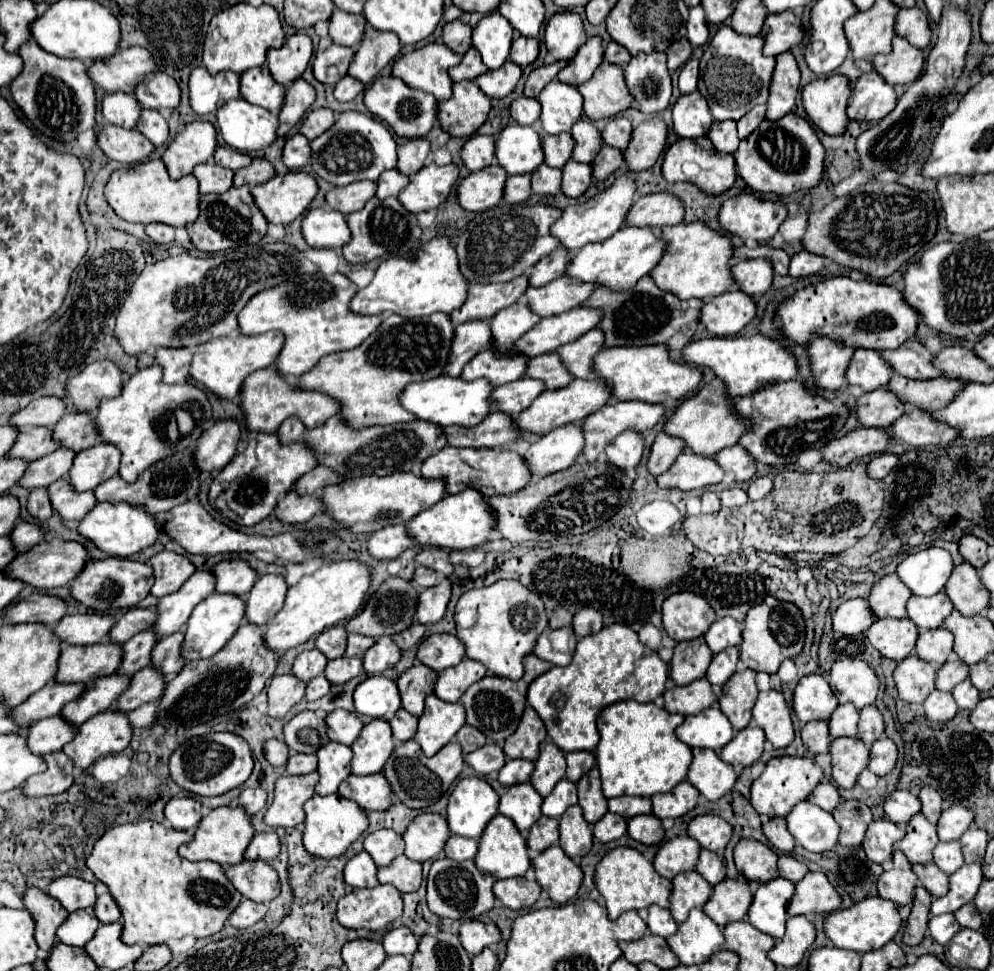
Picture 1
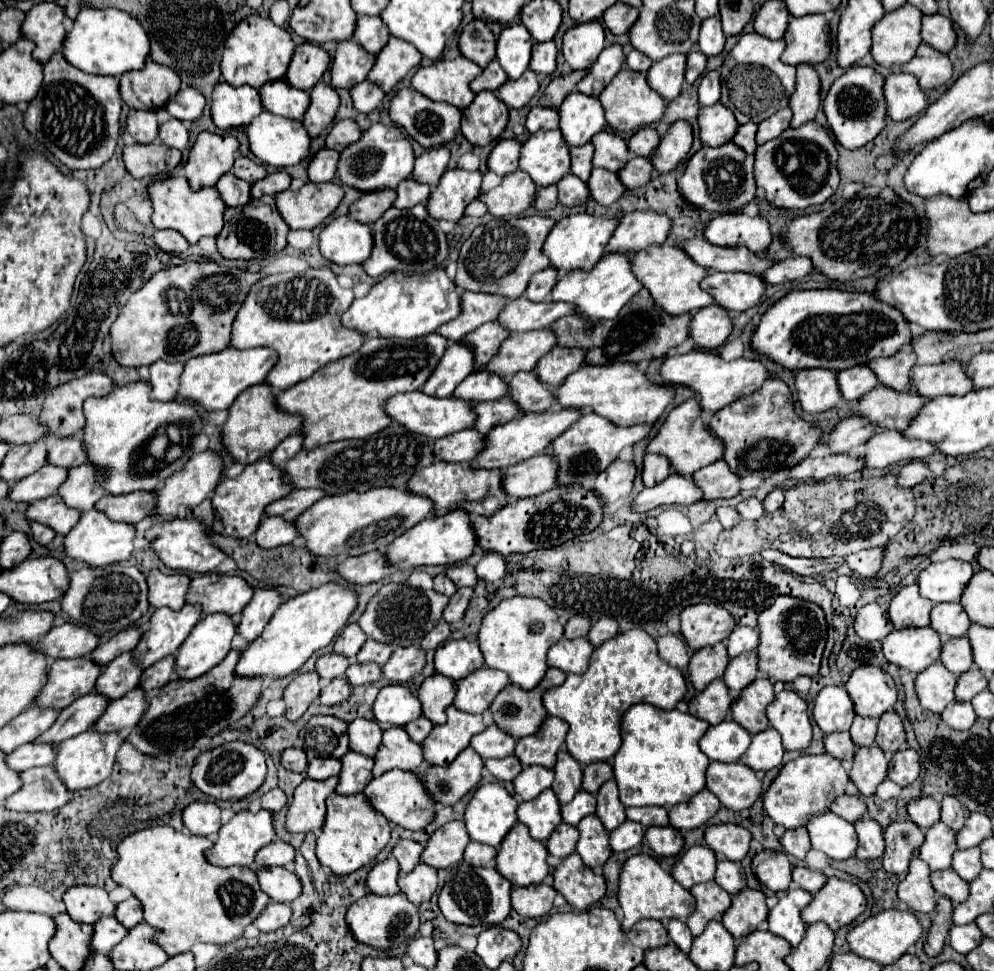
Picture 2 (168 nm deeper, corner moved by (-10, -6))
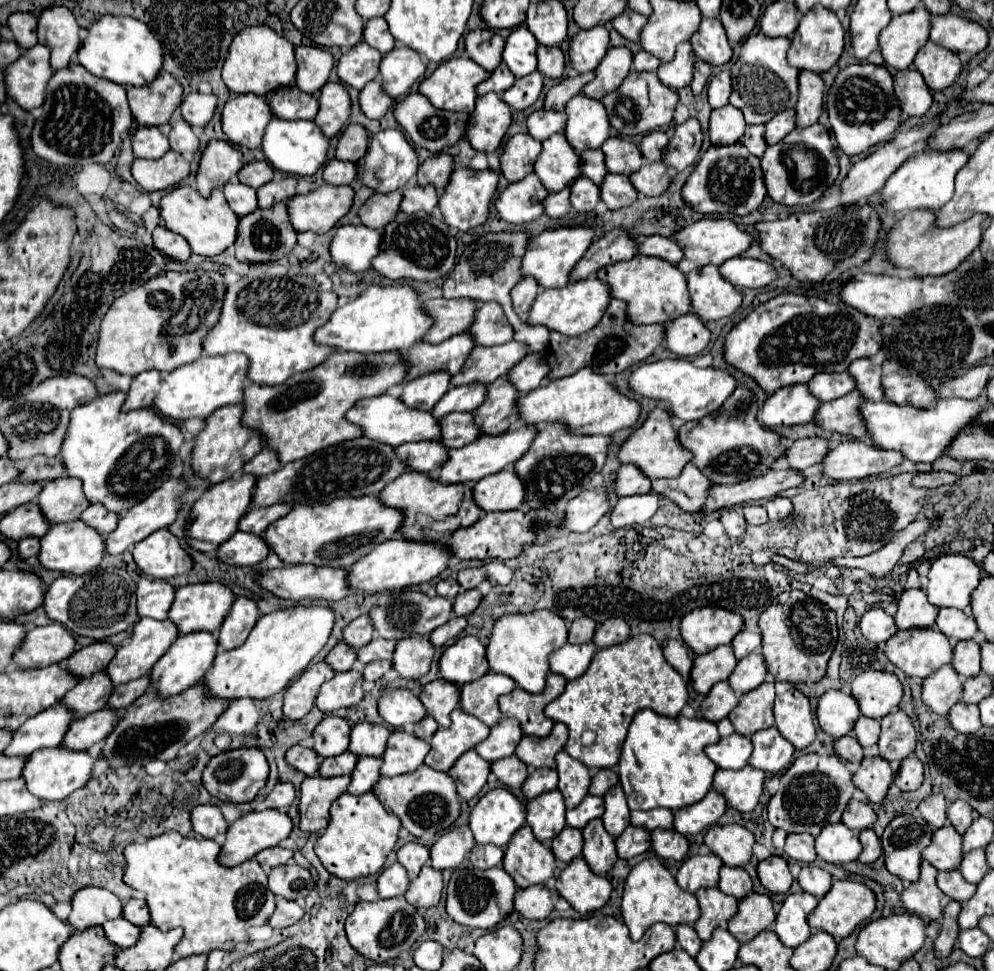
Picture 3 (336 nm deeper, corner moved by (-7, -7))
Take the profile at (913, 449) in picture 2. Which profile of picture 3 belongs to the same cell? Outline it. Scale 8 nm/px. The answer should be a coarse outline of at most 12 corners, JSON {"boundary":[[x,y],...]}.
{"boundary":[[843,441],[823,457],[835,481],[879,475],[899,465],[899,453],[865,441]]}

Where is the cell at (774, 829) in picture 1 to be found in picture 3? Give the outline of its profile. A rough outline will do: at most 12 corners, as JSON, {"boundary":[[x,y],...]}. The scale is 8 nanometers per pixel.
{"boundary":[[791,833],[783,849],[791,859],[815,861],[815,839]]}

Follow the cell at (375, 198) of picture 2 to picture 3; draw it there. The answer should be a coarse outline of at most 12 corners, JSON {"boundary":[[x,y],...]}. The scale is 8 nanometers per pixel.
{"boundary":[[401,191],[375,193],[359,209],[361,223],[383,231],[399,213]]}

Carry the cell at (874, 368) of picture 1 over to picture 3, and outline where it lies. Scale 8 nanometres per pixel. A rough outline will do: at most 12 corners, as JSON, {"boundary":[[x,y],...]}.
{"boundary":[[817,373],[809,393],[821,403],[843,397],[855,385],[849,373]]}

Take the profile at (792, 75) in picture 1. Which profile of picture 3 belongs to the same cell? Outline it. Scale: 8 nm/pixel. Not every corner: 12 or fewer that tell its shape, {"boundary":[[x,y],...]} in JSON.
{"boundary":[[799,73],[797,125],[817,123],[825,85],[817,73]]}

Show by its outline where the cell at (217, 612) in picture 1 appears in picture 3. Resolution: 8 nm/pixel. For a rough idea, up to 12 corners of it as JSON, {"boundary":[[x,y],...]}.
{"boundary":[[211,633],[177,637],[149,673],[163,699],[197,685],[215,659]]}

